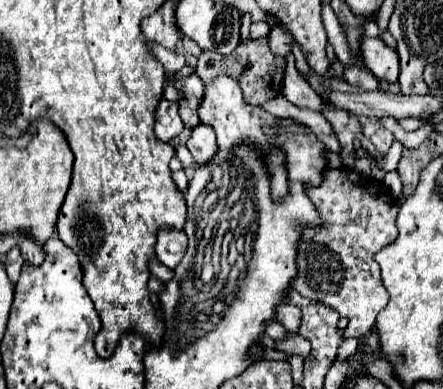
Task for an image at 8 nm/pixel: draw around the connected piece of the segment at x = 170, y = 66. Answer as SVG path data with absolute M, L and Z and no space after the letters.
M154 47L154 57L164 65L166 73L176 73L186 65L186 57L176 51L166 51L164 47Z

